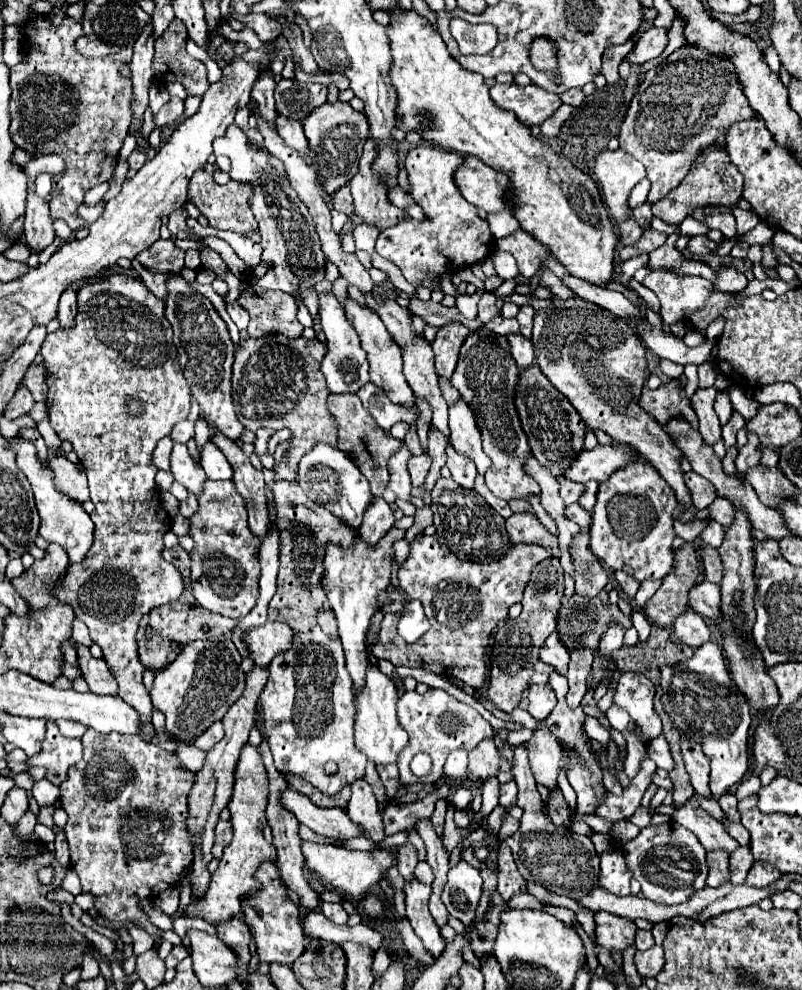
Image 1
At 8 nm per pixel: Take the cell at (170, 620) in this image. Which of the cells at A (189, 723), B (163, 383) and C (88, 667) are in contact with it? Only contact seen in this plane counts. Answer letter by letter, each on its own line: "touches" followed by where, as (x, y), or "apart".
A: touches (205, 638)
B: touches (181, 576)
C: apart

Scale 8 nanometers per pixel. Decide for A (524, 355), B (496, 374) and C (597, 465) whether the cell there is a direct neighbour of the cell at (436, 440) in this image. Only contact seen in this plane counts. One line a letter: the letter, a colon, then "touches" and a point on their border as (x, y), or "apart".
A: apart
B: apart
C: apart

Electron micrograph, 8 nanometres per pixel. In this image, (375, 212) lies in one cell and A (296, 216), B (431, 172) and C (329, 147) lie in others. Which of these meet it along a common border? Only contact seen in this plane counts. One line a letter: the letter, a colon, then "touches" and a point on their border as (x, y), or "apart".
A: apart
B: touches (396, 224)
C: touches (358, 160)

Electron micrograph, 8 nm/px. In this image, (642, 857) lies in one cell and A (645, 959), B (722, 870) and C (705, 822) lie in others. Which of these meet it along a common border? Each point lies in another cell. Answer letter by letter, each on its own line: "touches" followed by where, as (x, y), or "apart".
A: apart
B: touches (707, 869)
C: touches (692, 833)

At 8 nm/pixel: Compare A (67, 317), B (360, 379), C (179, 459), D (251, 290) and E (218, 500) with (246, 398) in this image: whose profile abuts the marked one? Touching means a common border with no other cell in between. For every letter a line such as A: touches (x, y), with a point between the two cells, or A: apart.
A: apart
B: touches (323, 372)
C: apart
D: touches (275, 333)
E: apart

